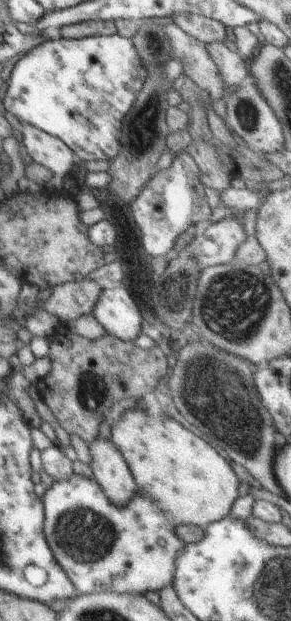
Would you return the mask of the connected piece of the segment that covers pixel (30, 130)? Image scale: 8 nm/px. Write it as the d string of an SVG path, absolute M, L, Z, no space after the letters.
M26 122L22 123L21 131L27 159L52 170L59 177L64 177L76 164L74 152L59 138Z

